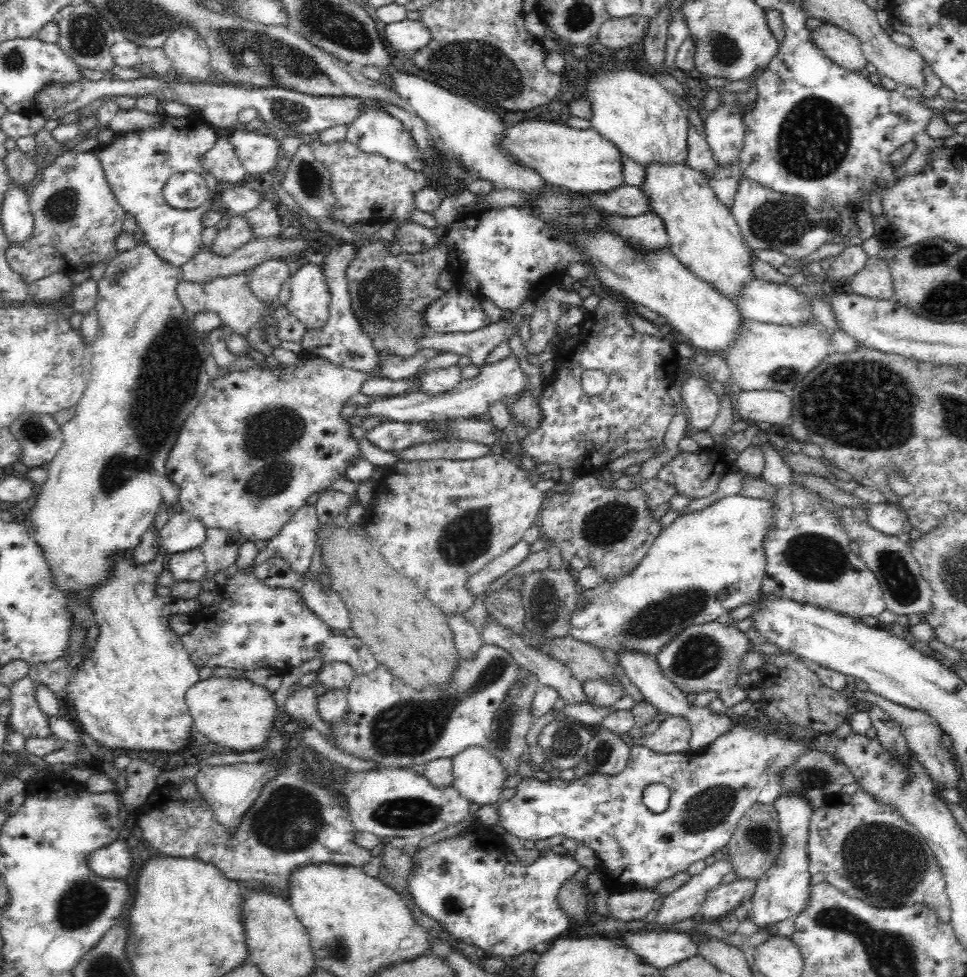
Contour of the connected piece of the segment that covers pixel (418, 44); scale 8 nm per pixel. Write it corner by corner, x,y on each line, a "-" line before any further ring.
404,19
400,22
385,24
384,40
396,52
409,55
428,44
430,31
416,20

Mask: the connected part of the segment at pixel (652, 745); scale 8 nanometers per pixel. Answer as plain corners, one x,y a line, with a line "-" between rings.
668,716
642,744
657,753
688,752
690,722
684,716

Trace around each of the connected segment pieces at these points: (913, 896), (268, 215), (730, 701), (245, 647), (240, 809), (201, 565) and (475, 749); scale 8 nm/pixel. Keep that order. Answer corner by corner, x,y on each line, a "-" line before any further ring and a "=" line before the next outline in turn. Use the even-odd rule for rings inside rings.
859,788
852,795
839,793
824,796
822,805
815,808
815,811
812,813
810,819
807,849
810,872
812,874
816,872
823,872
825,881
828,882
828,884
844,891
844,893
846,893
849,897
863,900
866,904
880,909
902,908
913,904
923,904
924,906
931,907
932,912
934,912
940,922
951,922
951,908
947,894
945,893
944,879
942,878
940,867
938,867
938,863
936,863
935,854
931,851
926,839
924,839
916,827
913,827
912,824
908,823
908,821
904,819
902,813
900,813
894,805
890,805
890,803
884,803
884,801
876,799
876,797
864,791
864,789
=
263,199
256,210
244,214
254,238
278,238
282,233
282,219
276,210
276,204
=
719,620
706,623
706,624
696,624
692,625
691,627
684,628
683,631
680,631
678,634
675,634
672,637
672,640
668,640
668,644
664,644
662,648
660,648
660,652
656,654
656,662
658,665
658,668
662,671
662,674
664,675
664,678
667,678
672,684
676,685
676,688
680,690
680,692
683,692
688,697
692,697
695,694
698,694
699,692
708,692
708,690
718,690
720,696
719,699
722,701
722,704
728,708
734,706
737,702
740,702
741,700
744,700
747,698
746,696
746,690
742,689
741,687
730,687
730,684
736,680
736,677
740,675
735,675
734,671
736,670
736,665
738,662
740,662
743,658
743,656
748,652
750,648
750,644
748,642
748,638
746,638
746,635
742,631
738,631
737,629
733,629
732,627
724,627
725,623
733,623
732,620
726,620
728,622
719,622
=
236,569
234,574
226,580
225,586
216,588
215,601
204,605
192,614
178,616
190,616
194,626
188,626
188,634
180,636
184,649
188,652
190,660
197,666
207,666
216,668
226,666
226,668
262,668
272,667
278,669
278,675
284,675
297,666
302,666
304,662
313,658
322,658
325,662
348,663
354,667
356,675
370,672
376,665
369,647
358,637
345,638
335,636
331,628
322,620
319,620
312,610
306,605
304,598
292,588
270,588
263,584
252,569
-
316,646
322,646
320,654
=
259,762
217,766
198,764
198,766
200,768
198,768
198,772
195,774
196,778
194,778
196,787
198,787
200,795
214,809
214,815
218,821
226,825
230,831
233,831
236,824
240,823
240,815
252,804
267,780
270,780
270,777
277,773
273,766
264,766
=
200,546
173,554
167,562
175,581
198,581
206,575
205,556
=
469,746
451,758
452,785
474,807
500,802
505,774
486,746

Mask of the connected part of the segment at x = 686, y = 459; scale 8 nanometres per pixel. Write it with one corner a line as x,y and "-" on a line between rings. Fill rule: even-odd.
714,445
698,447
697,451
693,452
679,449
677,454
658,470
655,478
671,486
676,496
685,496
690,501
700,500
700,498
712,496
718,490
720,480
731,472
730,463
724,457
723,450
718,450

